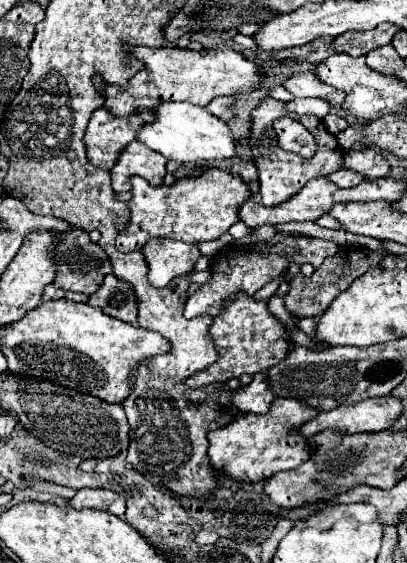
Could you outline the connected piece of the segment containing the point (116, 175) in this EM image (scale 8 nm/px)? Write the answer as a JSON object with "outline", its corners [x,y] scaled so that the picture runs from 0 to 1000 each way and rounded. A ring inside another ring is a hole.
{"outline":[[[327,250],[312,258],[312,265],[292,275],[292,286],[273,300],[273,321],[283,343],[322,339],[317,318],[327,311],[351,314],[366,321],[366,329],[396,329],[405,314],[405,290],[410,282],[361,258],[346,258],[342,250]]]}

